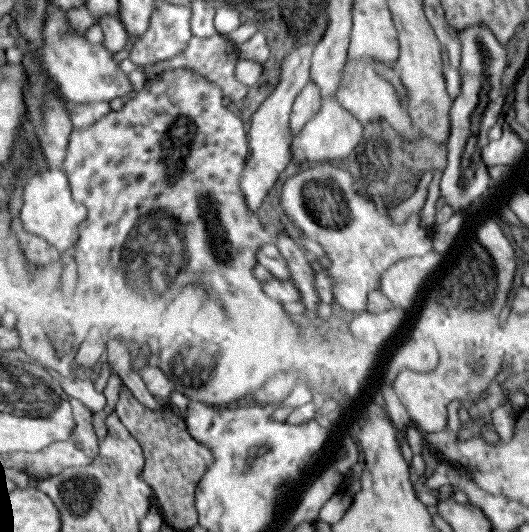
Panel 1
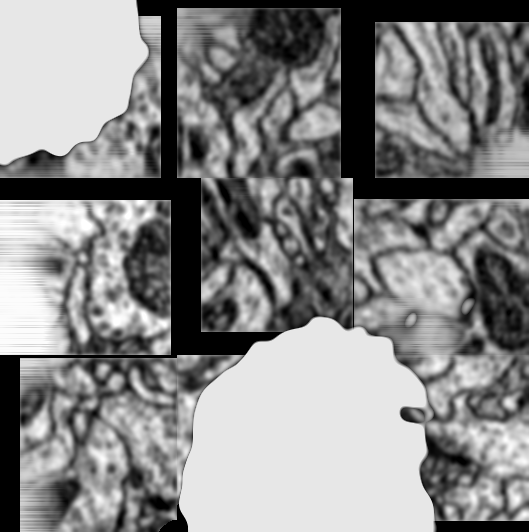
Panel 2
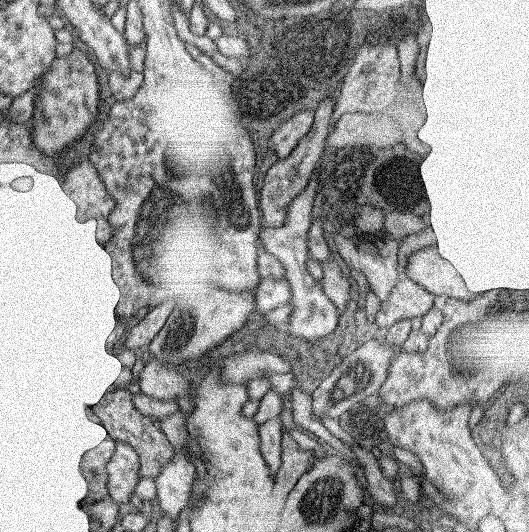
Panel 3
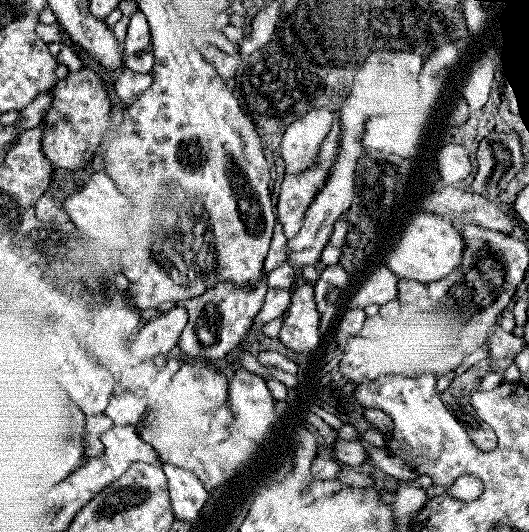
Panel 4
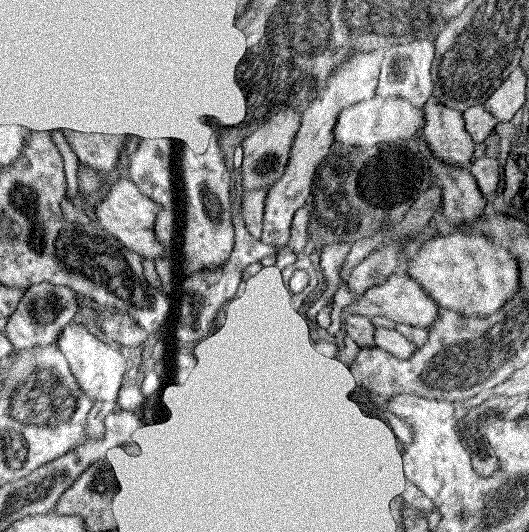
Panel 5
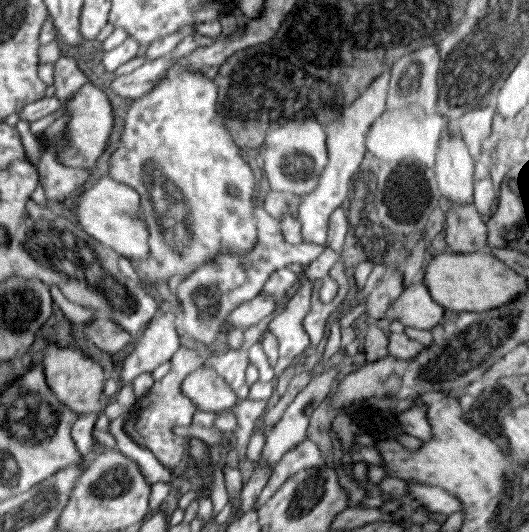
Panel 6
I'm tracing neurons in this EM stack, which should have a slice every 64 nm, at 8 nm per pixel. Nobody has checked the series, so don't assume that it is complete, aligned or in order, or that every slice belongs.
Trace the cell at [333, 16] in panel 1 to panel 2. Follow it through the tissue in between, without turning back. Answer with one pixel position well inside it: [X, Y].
[309, 81]

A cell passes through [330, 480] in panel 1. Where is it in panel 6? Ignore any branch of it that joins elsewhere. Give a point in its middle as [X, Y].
[299, 512]

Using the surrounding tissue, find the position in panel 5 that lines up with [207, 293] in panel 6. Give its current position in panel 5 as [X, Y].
[189, 292]

